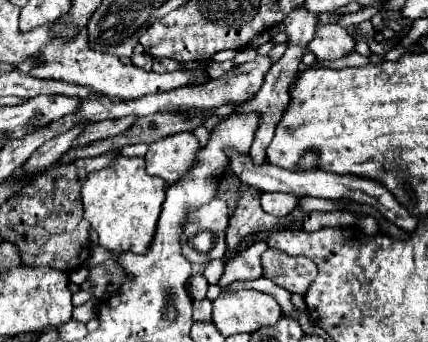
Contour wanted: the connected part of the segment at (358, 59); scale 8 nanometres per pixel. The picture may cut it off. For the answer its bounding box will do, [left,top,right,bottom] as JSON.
[318,52,369,69]

